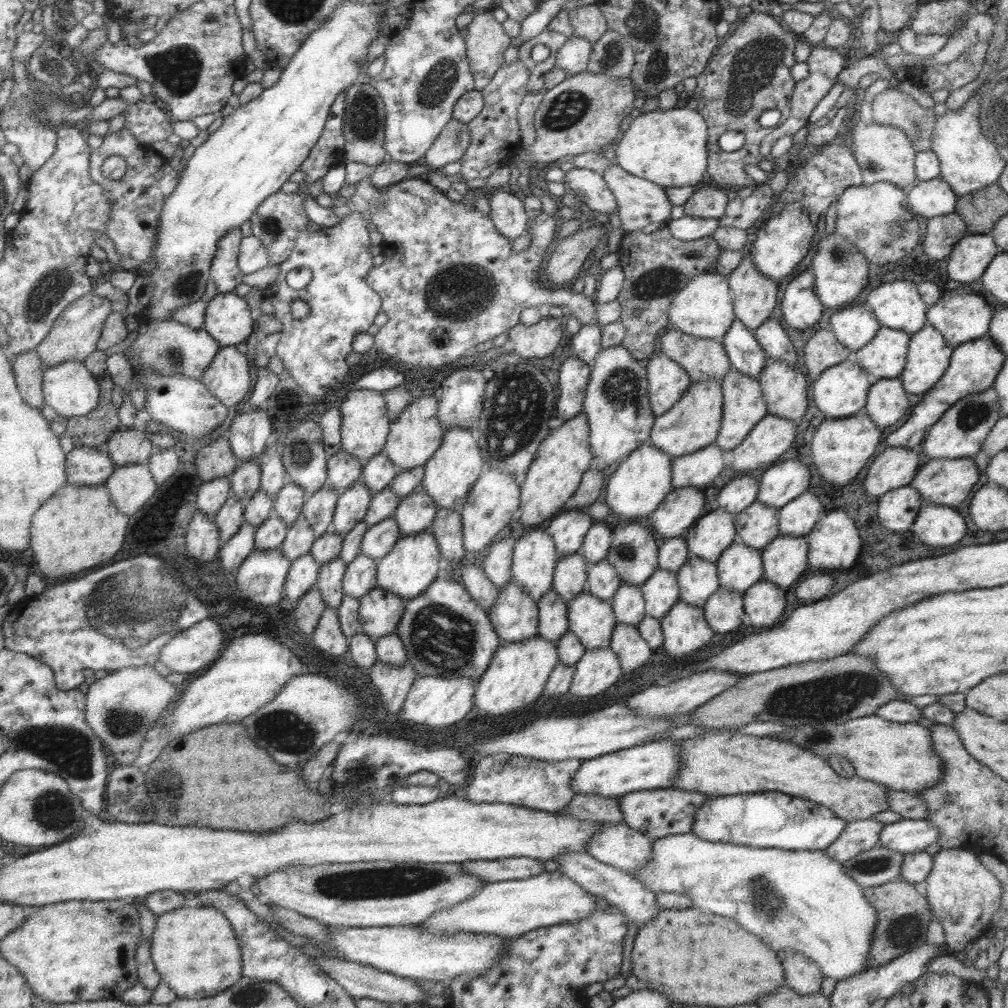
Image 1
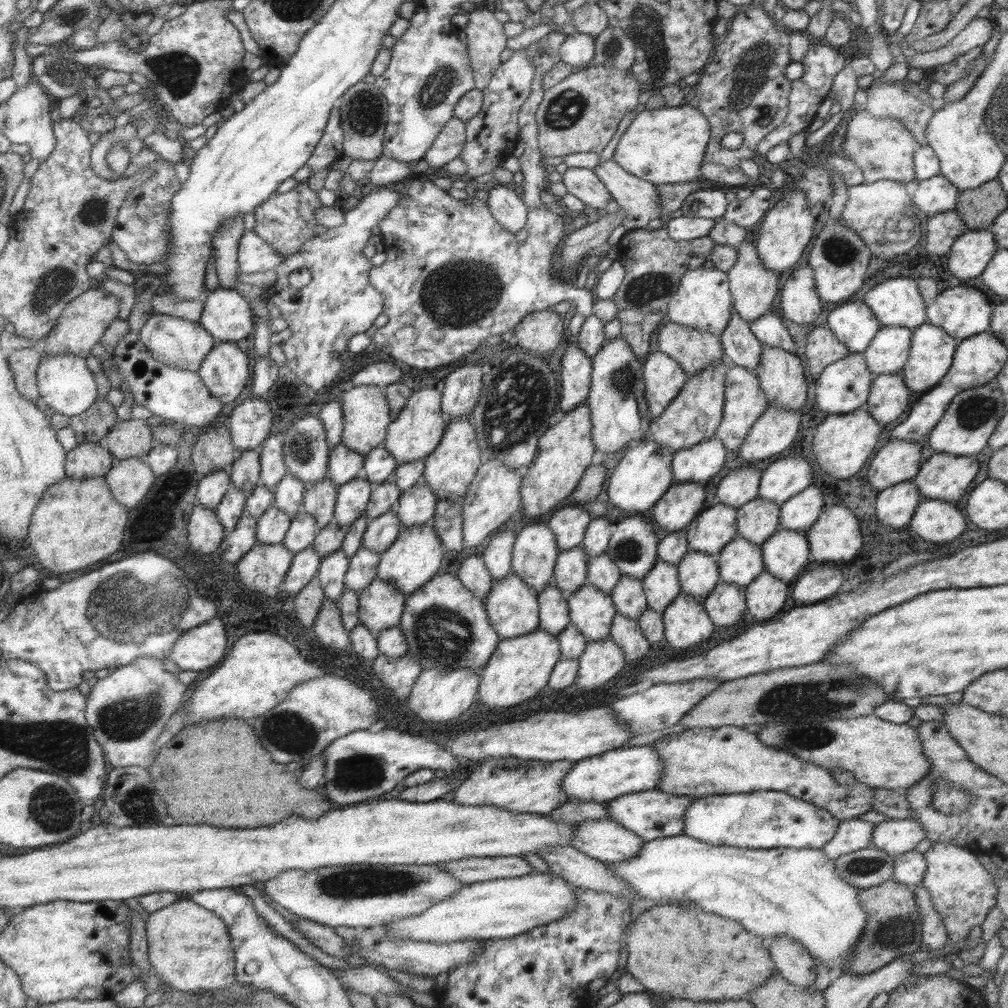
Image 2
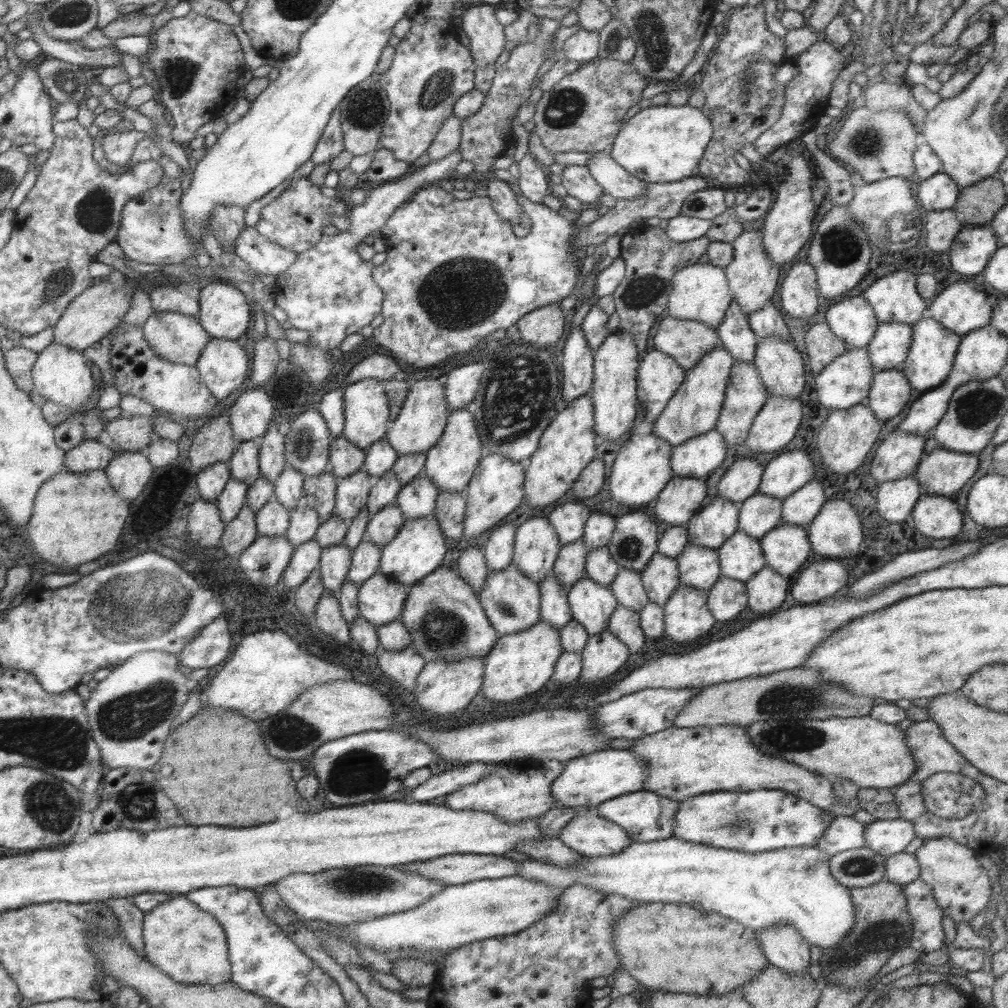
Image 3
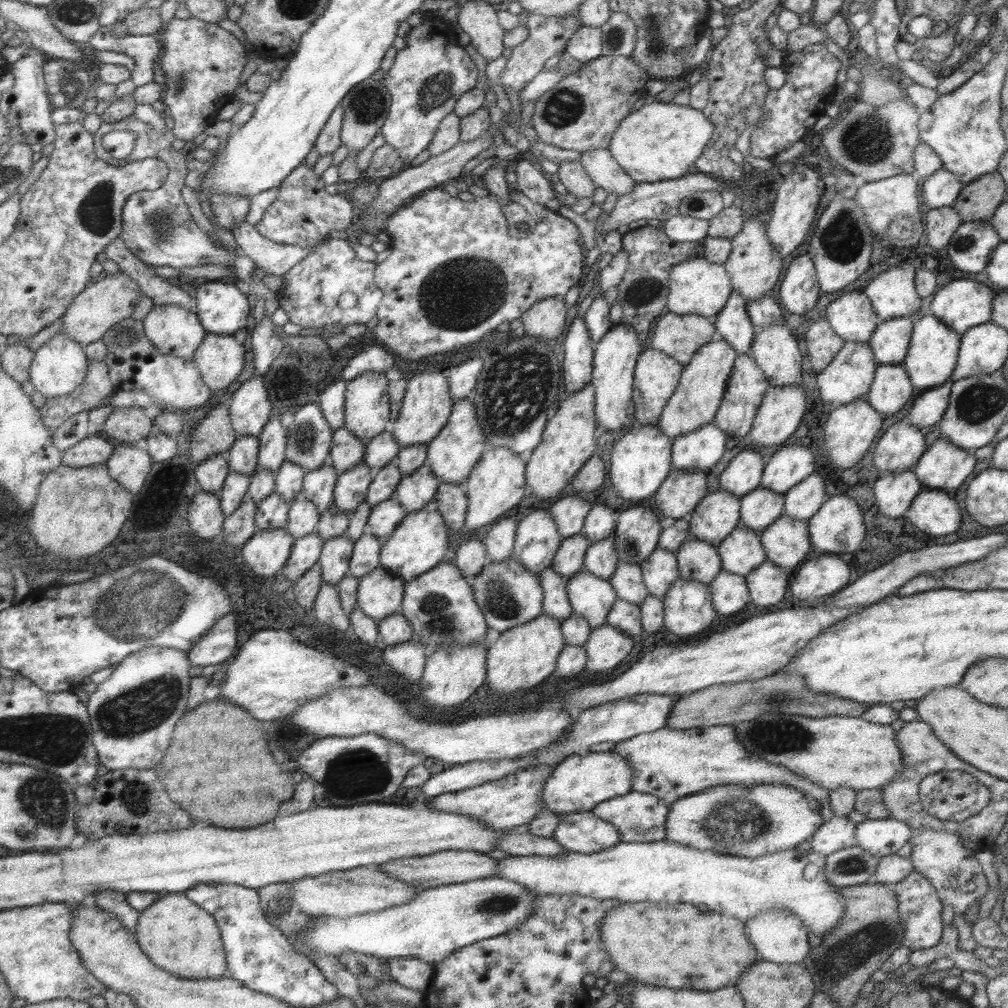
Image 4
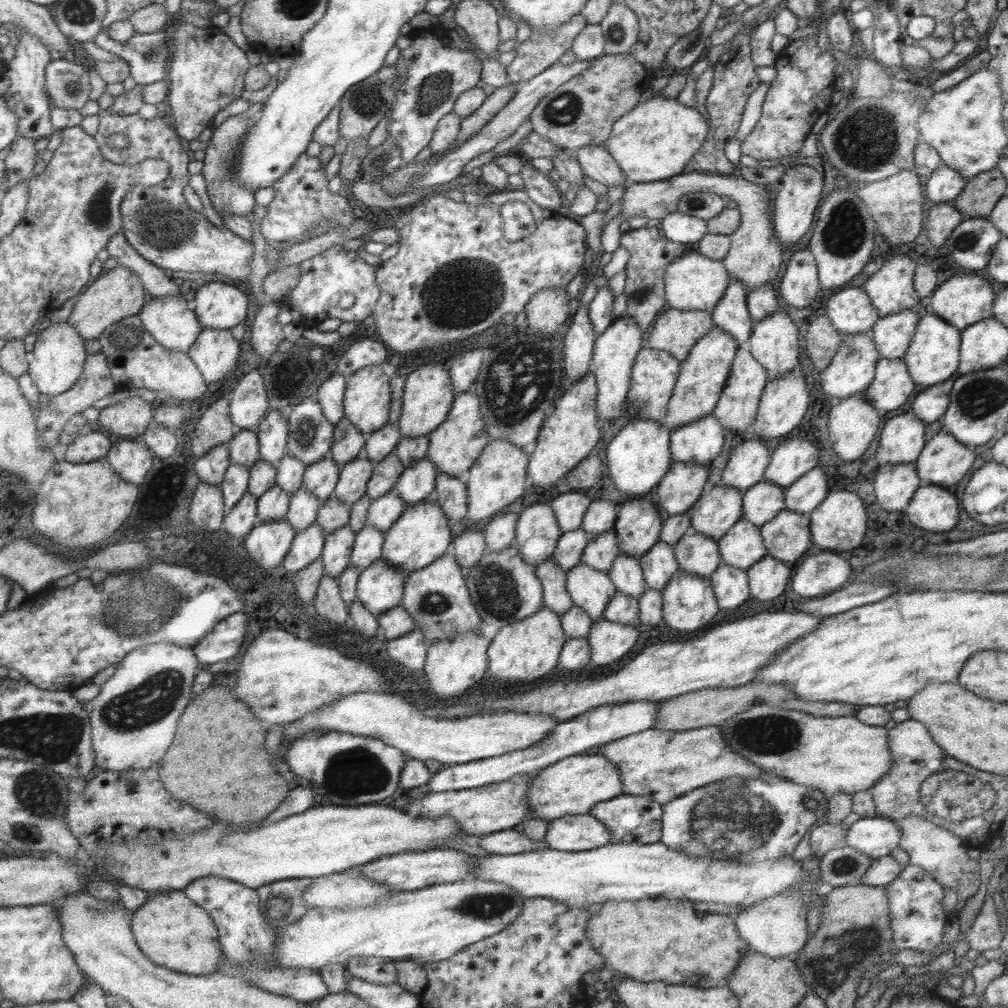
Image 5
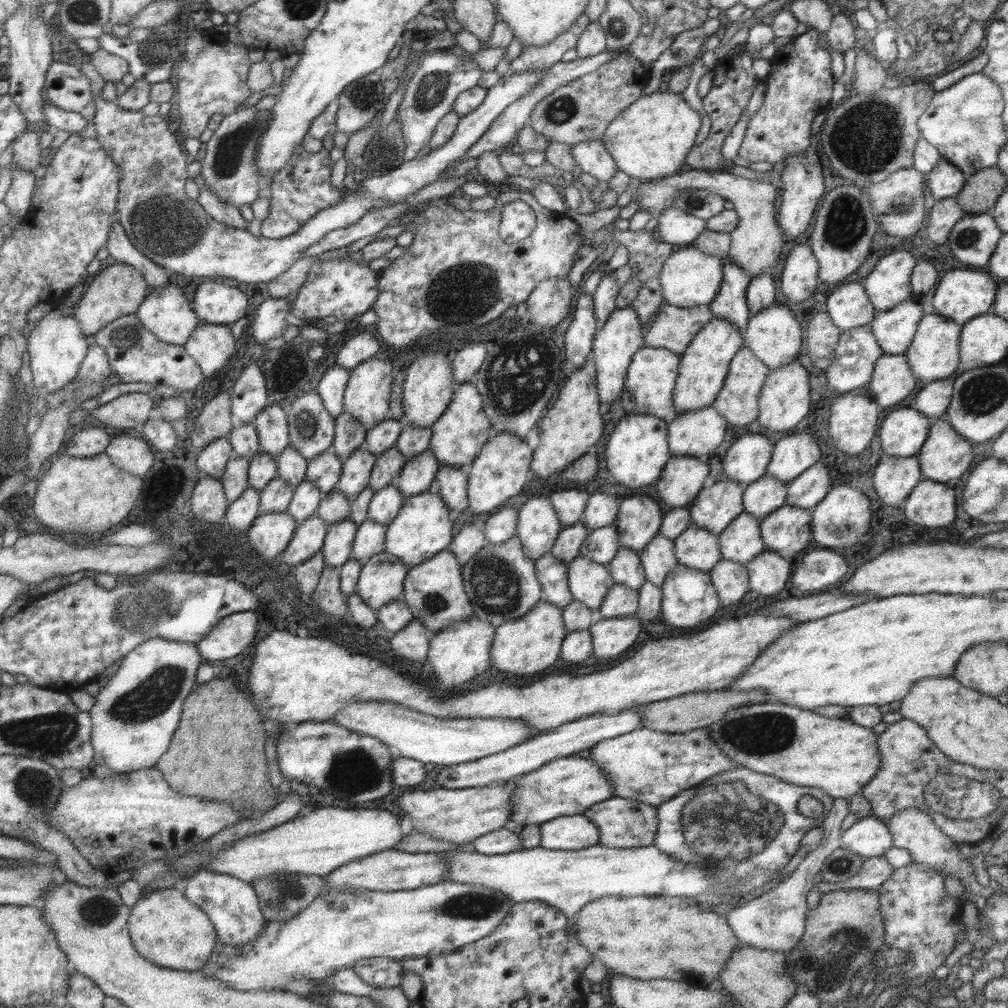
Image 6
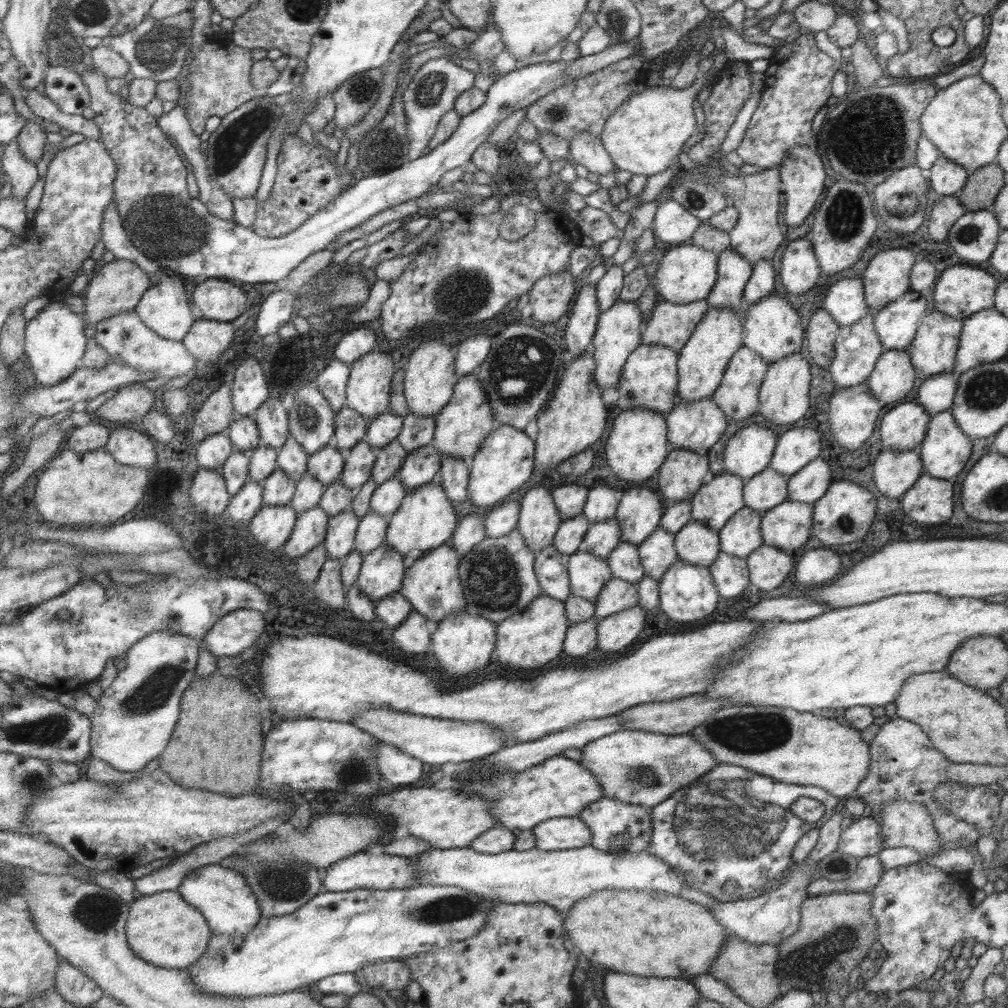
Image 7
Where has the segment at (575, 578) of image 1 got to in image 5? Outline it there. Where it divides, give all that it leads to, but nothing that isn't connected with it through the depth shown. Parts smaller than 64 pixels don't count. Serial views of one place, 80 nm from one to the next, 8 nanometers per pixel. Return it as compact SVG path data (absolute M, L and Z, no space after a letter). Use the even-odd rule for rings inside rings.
M581 528L559 535L551 557L565 572L581 563L580 558L587 544L588 535L589 533Z

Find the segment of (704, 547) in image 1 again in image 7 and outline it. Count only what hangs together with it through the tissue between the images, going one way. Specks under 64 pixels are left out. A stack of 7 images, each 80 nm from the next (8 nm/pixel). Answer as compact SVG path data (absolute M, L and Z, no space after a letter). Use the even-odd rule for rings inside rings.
M727 471L708 476L689 500L692 520L718 531L744 507L743 485L744 480Z

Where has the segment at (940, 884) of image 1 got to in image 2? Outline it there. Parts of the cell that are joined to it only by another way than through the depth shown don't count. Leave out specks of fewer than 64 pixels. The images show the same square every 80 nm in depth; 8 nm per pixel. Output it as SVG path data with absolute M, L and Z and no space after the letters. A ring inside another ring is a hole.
M949 842L931 843L931 847L923 852L927 870L920 884L927 890L932 906L941 916L951 945L969 934L973 927L981 926L988 911L996 906L998 889L976 857L973 851Z

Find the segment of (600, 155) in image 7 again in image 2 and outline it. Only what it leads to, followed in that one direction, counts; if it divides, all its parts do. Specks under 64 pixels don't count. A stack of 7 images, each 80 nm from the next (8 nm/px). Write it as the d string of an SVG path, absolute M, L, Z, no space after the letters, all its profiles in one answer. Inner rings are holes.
M598 158L597 166L592 168L592 171L597 175L599 181L604 184L606 191L609 192L610 197L616 200L619 207L624 210L624 217L622 224L627 231L642 228L647 226L649 220L653 218L660 218L658 211L658 194L656 193L656 185L646 182L635 176L629 175L624 168L621 168L613 159Z

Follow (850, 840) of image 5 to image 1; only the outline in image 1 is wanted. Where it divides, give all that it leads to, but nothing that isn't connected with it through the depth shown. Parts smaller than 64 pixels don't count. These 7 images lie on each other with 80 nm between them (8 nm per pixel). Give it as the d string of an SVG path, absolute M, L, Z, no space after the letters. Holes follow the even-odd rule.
M924 818L919 820L899 819L884 823L879 833L877 846L905 855L923 852L926 846L937 842L937 829Z

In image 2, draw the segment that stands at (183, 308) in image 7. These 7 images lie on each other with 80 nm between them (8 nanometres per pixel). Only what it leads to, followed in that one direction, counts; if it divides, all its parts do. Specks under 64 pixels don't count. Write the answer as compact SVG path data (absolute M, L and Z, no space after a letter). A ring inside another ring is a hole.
M159 313L149 316L138 333L139 340L144 344L153 360L157 360L165 366L183 368L189 372L197 372L201 362L205 360L204 356L208 354L213 345L217 344L217 340L199 322Z

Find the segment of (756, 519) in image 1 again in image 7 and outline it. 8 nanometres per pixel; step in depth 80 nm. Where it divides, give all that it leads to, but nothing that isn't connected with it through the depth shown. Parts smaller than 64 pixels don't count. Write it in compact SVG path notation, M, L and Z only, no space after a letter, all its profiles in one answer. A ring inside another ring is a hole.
M767 466L755 476L744 481L742 497L744 506L753 512L764 513L787 496L787 483L790 476L782 475Z

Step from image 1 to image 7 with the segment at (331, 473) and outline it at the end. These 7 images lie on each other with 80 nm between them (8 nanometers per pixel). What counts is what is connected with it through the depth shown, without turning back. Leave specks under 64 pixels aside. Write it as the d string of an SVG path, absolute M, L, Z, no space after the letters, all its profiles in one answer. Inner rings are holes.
M341 408L334 416L333 445L335 450L344 453L353 448L357 442L364 440L367 420L351 408Z

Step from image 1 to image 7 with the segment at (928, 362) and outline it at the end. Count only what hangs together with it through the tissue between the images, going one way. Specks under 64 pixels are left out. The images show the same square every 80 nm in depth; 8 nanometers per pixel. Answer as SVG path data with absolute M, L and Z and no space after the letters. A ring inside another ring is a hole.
M935 310L926 314L917 325L914 337L906 348L913 368L919 370L927 378L943 374L943 372L951 372L955 364L961 329L962 320L958 318Z

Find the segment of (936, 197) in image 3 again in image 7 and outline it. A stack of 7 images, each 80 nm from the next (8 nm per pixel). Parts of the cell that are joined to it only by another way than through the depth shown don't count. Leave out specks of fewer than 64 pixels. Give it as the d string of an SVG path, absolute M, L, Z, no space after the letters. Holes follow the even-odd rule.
M939 155L928 168L927 178L937 195L957 195L968 178L967 171L946 156Z

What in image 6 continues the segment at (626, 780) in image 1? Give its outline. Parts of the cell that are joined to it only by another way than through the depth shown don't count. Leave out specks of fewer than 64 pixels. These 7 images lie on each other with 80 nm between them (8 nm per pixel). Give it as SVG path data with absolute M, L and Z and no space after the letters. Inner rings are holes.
M577 755L554 758L512 781L501 783L512 784L508 820L522 827L529 824L540 825L558 816L582 814L591 804L612 796L612 786L606 780L604 772L597 768L591 758L584 759Z

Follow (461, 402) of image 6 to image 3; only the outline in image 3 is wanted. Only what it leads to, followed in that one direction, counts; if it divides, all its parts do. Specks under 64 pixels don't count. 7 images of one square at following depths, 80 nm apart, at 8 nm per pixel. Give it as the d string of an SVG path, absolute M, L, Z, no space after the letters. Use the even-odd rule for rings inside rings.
M466 408L450 412L439 441L426 452L423 472L438 486L439 490L459 493L473 476L478 460L482 457L480 452L481 440L477 436L471 414Z

